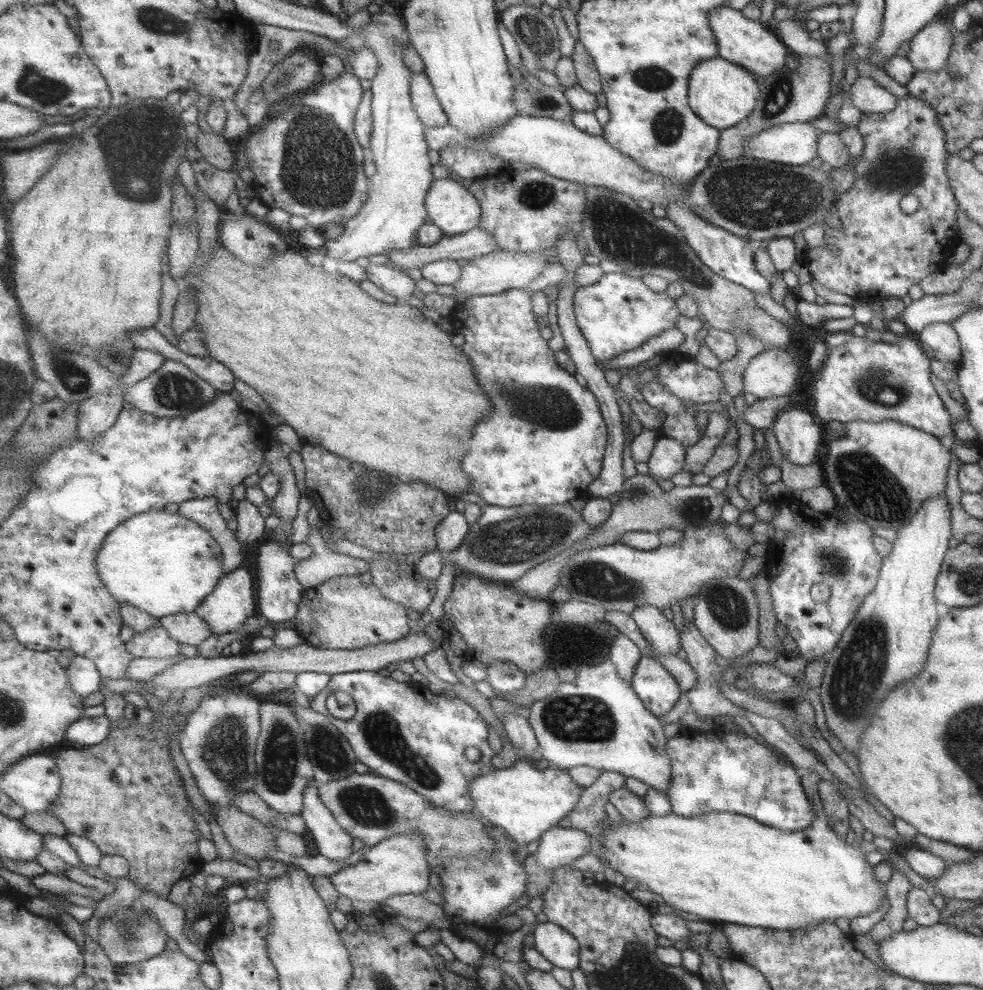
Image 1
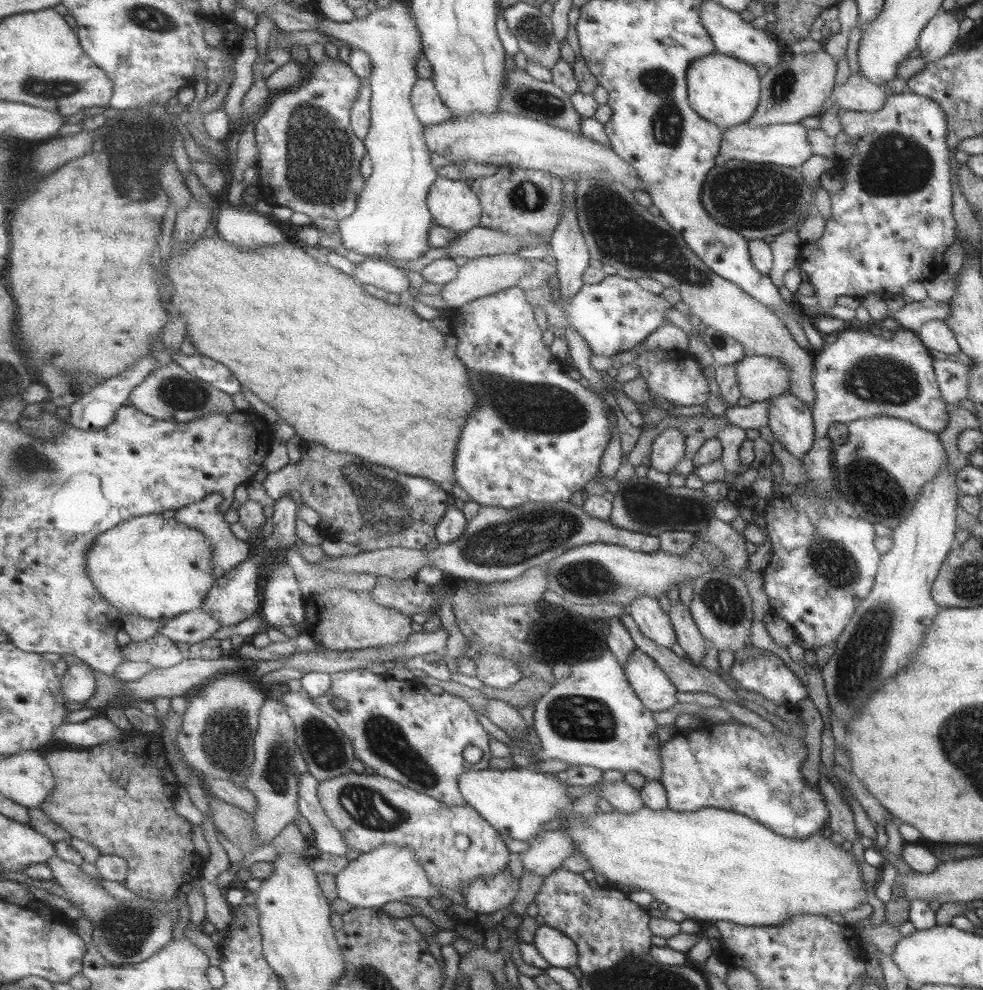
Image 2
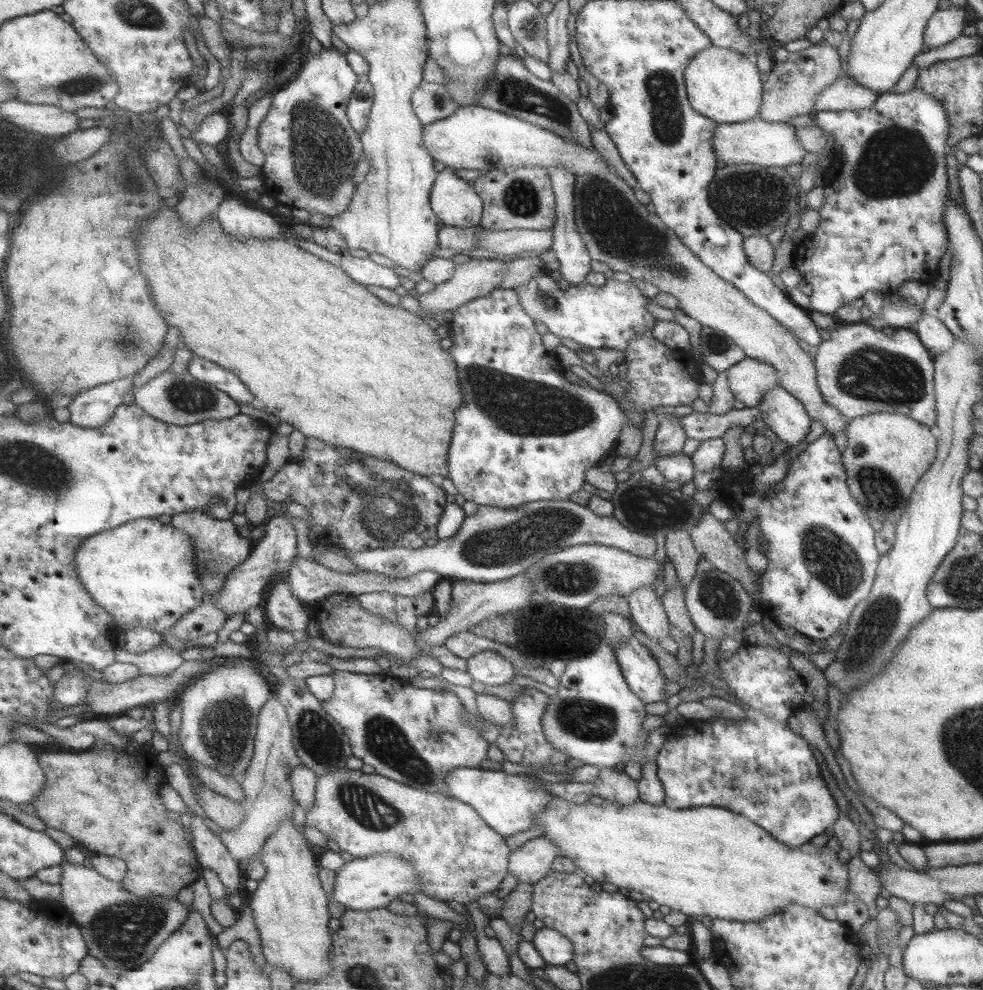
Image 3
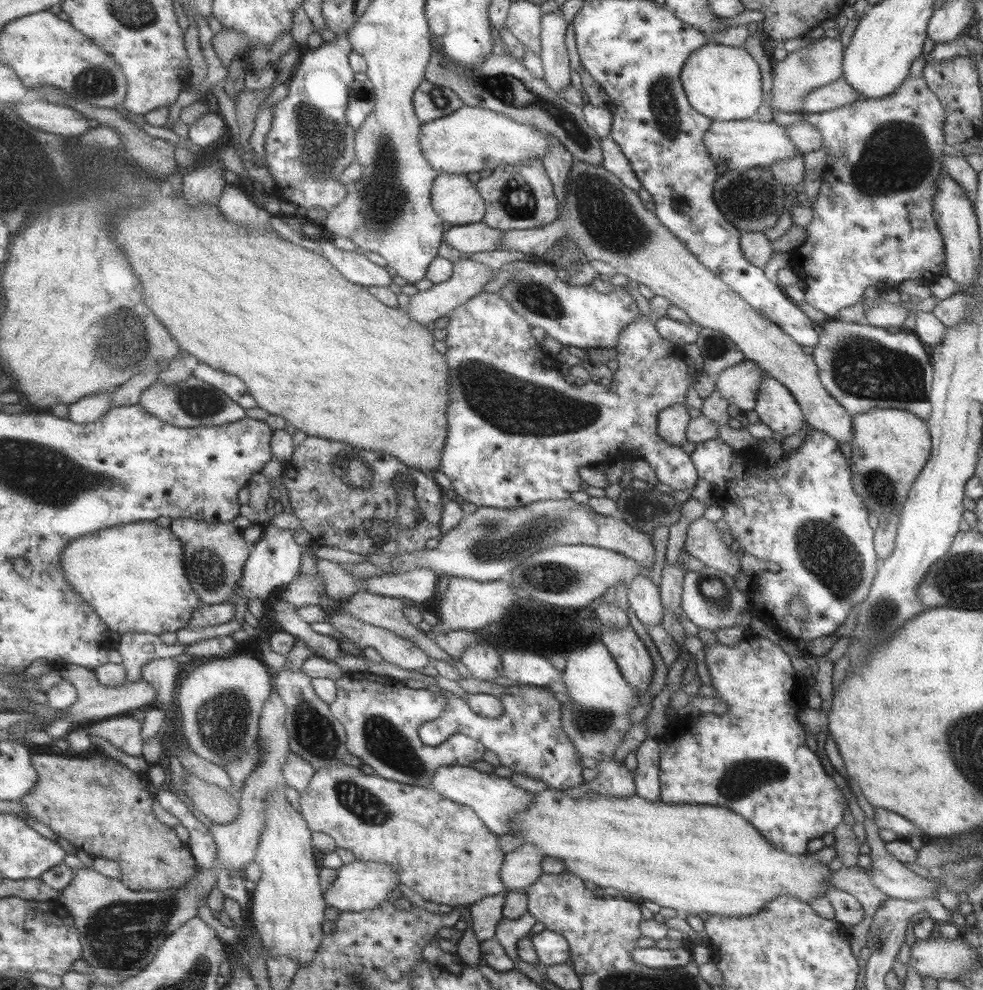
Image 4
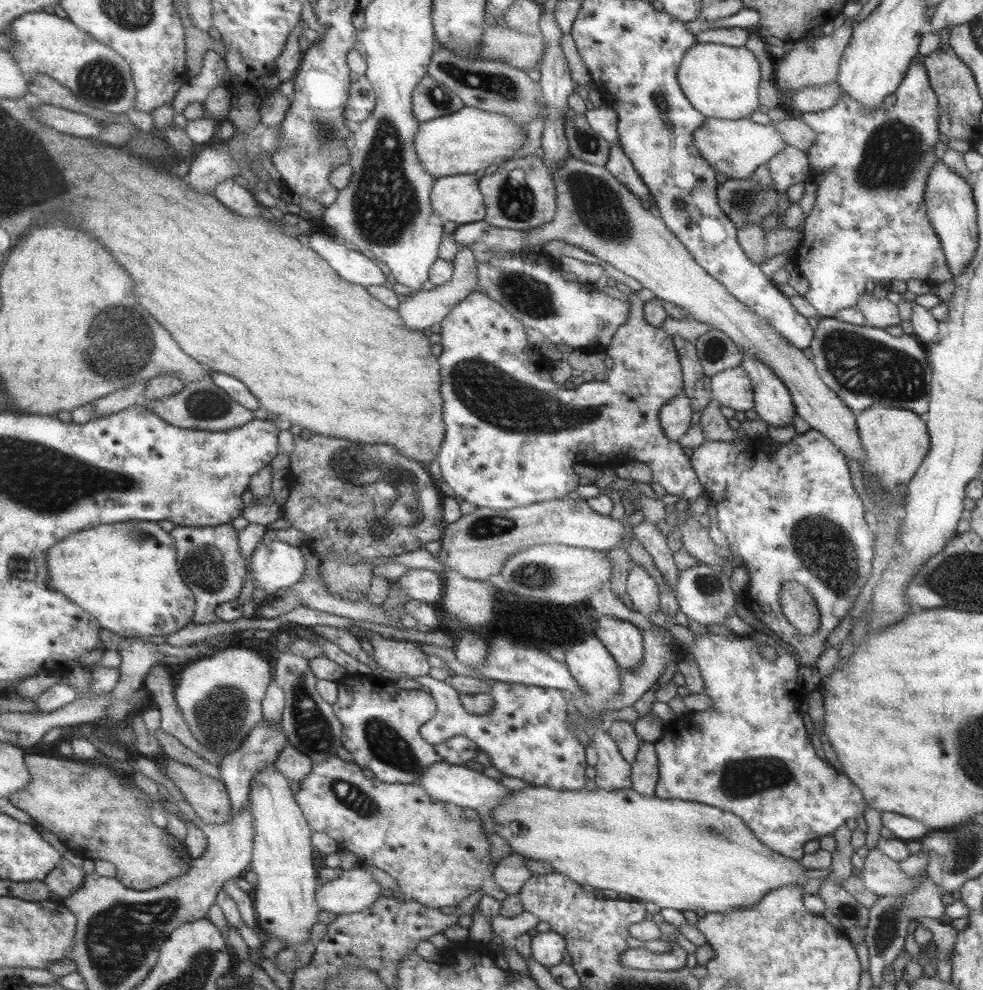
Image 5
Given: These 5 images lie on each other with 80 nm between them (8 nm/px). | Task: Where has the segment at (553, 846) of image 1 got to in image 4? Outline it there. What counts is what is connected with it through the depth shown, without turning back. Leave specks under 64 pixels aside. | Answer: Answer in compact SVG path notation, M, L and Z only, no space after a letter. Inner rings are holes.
M523 843L505 853L500 877L509 892L523 890L542 875L541 861L546 857L534 844Z

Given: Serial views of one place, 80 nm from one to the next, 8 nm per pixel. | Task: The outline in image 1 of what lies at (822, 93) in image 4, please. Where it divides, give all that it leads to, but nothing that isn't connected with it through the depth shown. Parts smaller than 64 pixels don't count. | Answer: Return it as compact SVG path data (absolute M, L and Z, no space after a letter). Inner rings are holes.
M859 75L850 88L848 99L862 114L879 116L893 110L897 105L897 98L871 78Z

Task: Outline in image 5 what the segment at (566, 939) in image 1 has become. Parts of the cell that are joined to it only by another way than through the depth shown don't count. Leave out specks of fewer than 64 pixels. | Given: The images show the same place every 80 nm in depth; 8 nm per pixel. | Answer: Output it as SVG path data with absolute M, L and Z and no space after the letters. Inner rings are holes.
M551 930L536 933L530 938L532 959L549 968L561 963L565 954L566 942L562 936Z

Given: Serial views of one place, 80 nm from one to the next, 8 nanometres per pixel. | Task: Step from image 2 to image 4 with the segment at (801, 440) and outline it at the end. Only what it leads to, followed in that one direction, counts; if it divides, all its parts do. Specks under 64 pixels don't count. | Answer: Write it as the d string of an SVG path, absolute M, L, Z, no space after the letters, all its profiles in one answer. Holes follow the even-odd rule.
M764 372L753 410L759 421L781 436L793 436L806 425L797 401L780 382Z

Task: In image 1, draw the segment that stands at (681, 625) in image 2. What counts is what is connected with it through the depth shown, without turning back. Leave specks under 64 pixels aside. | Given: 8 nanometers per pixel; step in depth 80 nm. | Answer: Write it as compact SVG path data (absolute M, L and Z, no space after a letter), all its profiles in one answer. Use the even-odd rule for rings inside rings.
M684 620L683 631L679 633L680 646L687 654L687 664L695 671L696 683L690 688L686 696L690 702L689 710L695 712L699 718L713 718L719 715L744 716L744 709L733 704L722 692L718 682L723 679L720 668L715 664L715 652L709 647L709 643L701 636L697 627L692 622Z

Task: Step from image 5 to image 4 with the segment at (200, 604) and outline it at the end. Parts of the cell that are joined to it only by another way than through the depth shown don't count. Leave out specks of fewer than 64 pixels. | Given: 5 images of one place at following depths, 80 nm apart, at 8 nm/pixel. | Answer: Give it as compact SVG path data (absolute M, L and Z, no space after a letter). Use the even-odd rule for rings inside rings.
M179 518L179 520L172 520L170 528L175 533L175 536L179 536L181 542L183 542L186 566L188 568L187 576L191 580L193 590L200 595L202 603L206 605L227 601L235 603L239 598L246 598L247 601L266 600L275 590L285 590L299 576L303 546L297 544L297 540L293 536L293 530L283 530L283 528L277 528L275 524L270 523L266 526L264 538L258 545L251 548L245 542L243 530L239 530L233 522L209 524L205 520Z

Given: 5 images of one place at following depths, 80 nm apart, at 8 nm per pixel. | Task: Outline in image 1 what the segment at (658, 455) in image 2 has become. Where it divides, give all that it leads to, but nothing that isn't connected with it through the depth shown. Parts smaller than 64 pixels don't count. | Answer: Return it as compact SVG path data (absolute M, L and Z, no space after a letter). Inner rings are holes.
M659 434L655 441L652 453L645 463L647 473L655 480L658 478L670 479L674 474L683 470L685 447L670 436Z

